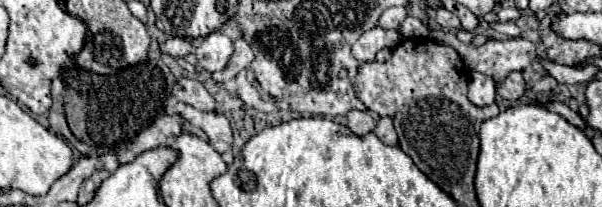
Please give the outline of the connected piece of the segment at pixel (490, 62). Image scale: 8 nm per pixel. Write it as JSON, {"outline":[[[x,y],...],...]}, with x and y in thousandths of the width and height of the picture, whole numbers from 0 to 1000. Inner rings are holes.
{"outline":[[[716,140],[713,179],[726,208],[752,227],[779,333],[816,362],[819,382],[836,382],[849,343],[869,343],[889,285],[889,217],[879,217],[872,188],[812,188],[806,217],[789,227],[786,208],[766,208],[749,150],[739,159]]]}

